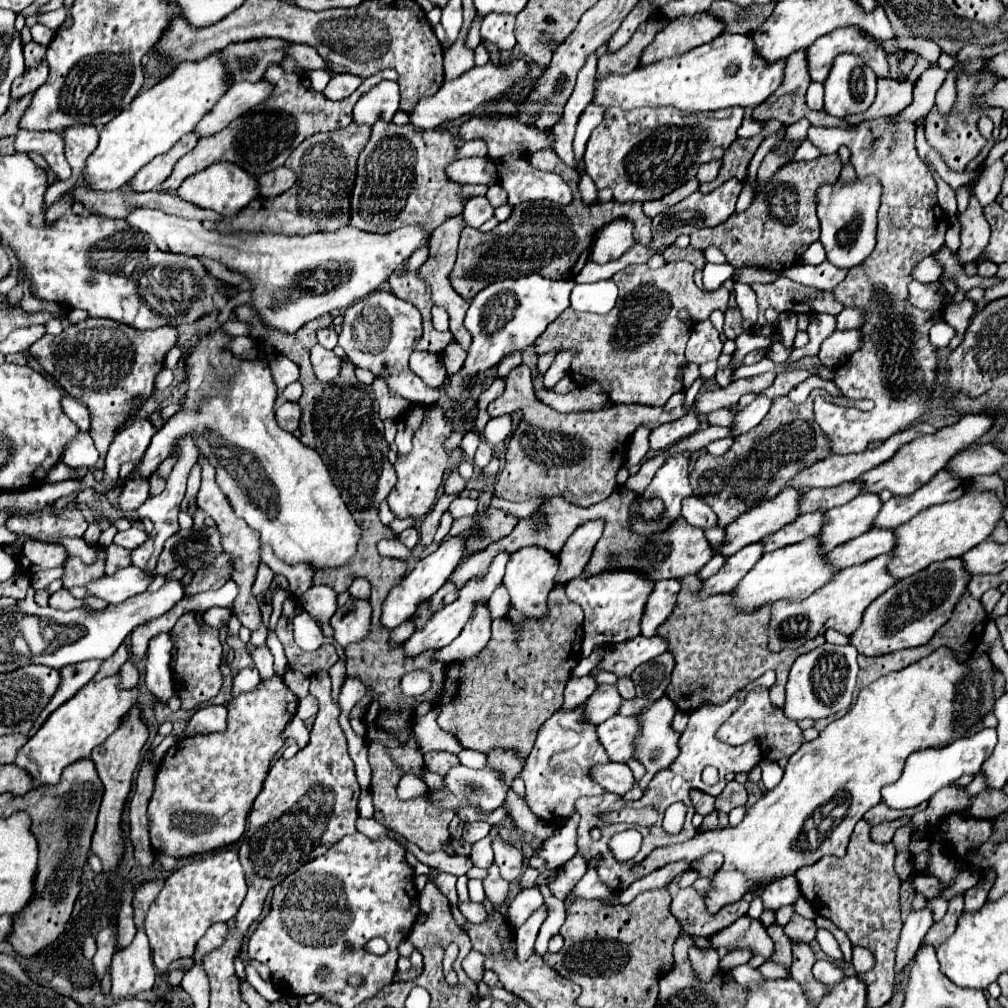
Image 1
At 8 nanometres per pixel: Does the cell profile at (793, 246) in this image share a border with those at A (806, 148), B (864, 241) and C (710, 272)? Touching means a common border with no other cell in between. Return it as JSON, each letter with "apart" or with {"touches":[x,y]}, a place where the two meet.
{"A":{"touches":[806,160]},"B":{"touches":[816,207]},"C":{"touches":[732,266]}}

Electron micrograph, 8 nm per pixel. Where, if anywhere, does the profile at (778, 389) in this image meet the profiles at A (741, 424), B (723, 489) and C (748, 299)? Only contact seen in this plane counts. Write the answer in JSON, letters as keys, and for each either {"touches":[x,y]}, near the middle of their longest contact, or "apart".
{"A":{"touches":[766,397]},"B":{"touches":[779,395]},"C":"apart"}

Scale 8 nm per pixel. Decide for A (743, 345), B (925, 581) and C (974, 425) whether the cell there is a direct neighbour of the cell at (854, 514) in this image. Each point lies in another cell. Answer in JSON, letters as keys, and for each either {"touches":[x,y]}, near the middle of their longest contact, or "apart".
{"A":"apart","B":"apart","C":{"touches":[870,491]}}

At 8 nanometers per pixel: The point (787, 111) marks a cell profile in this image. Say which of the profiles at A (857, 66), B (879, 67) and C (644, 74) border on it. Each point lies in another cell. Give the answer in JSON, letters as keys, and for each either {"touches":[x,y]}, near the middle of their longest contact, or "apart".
{"A":{"touches":[830,114]},"B":{"touches":[808,65]},"C":{"touches":[776,89]}}

